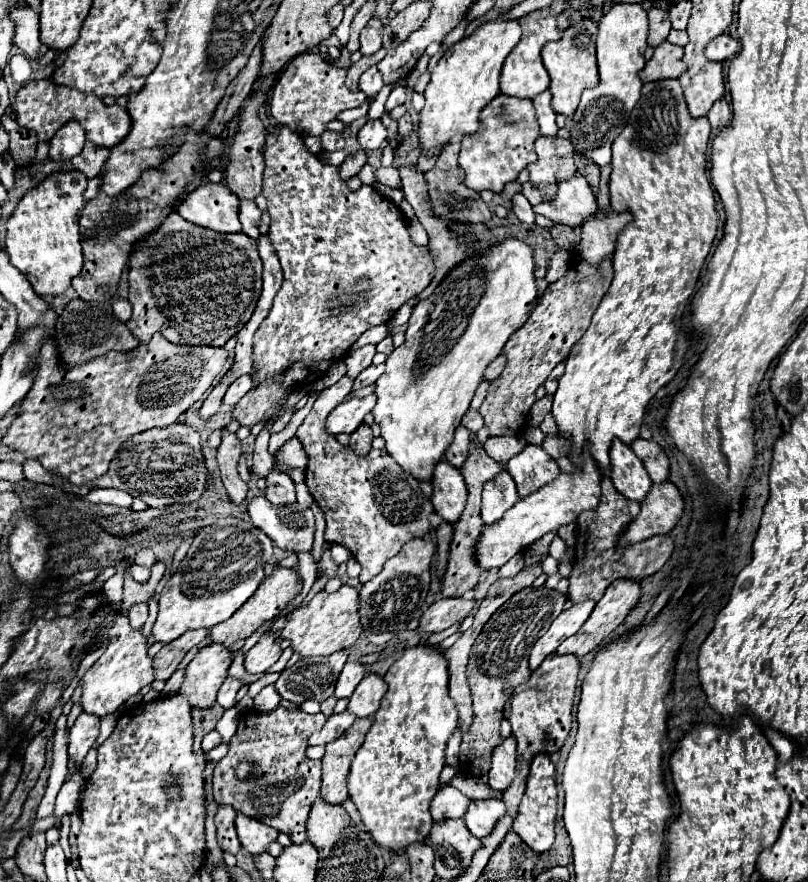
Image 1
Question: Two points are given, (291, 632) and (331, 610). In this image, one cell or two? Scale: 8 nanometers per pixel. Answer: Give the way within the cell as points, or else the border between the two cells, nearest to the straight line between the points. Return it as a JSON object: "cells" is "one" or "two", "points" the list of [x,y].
{"cells":"one","points":[[307,614]]}

